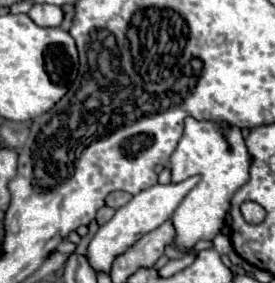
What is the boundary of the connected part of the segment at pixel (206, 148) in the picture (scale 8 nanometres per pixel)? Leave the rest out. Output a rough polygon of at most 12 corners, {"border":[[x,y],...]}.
{"border":[[186,118],[168,168],[200,176],[172,214],[186,254],[222,232],[248,182],[242,132]]}

